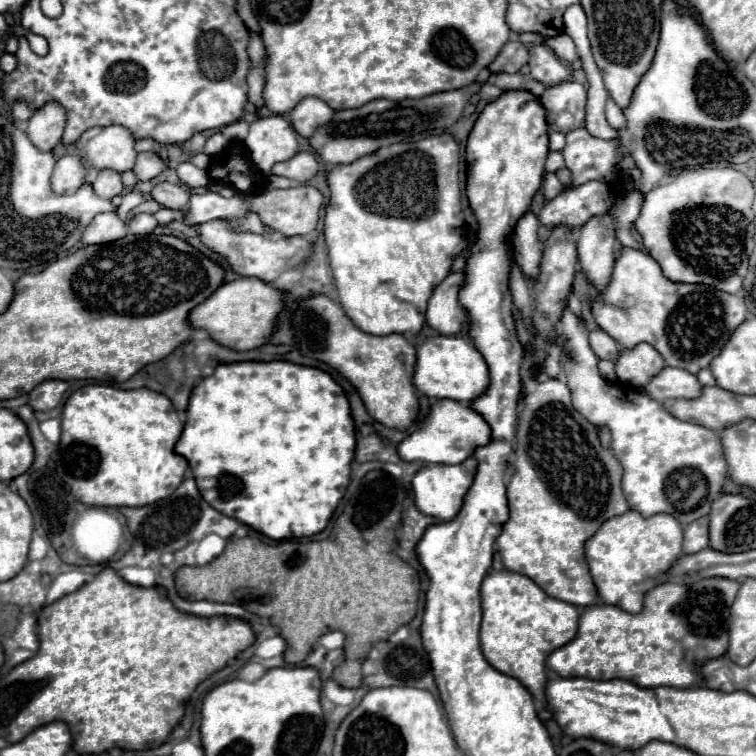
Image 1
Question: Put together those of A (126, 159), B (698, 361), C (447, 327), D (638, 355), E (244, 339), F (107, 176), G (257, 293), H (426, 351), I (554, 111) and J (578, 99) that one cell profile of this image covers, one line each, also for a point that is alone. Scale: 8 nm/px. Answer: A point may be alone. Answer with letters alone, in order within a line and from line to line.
A
B
C
D
E G
F
H
I J

